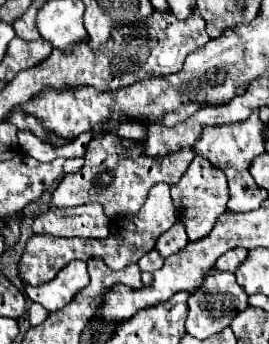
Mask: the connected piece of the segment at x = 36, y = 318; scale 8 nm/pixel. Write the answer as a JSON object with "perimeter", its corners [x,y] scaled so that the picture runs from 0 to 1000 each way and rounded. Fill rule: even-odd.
{"perimeter":[[[115,884],[108,895],[108,930],[115,930],[115,948],[138,948],[152,942],[167,924],[175,924],[175,901],[152,890],[152,884]]]}

